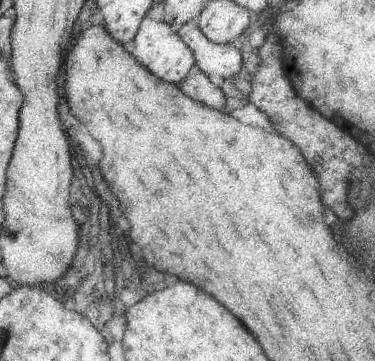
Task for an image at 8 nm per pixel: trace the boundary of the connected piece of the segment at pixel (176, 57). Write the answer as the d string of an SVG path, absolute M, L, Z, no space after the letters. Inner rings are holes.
M147 16L141 20L139 28L132 38L133 51L131 56L143 64L149 72L165 82L181 82L190 68L194 65L194 56L191 49L181 40L181 37L164 21L156 22Z

